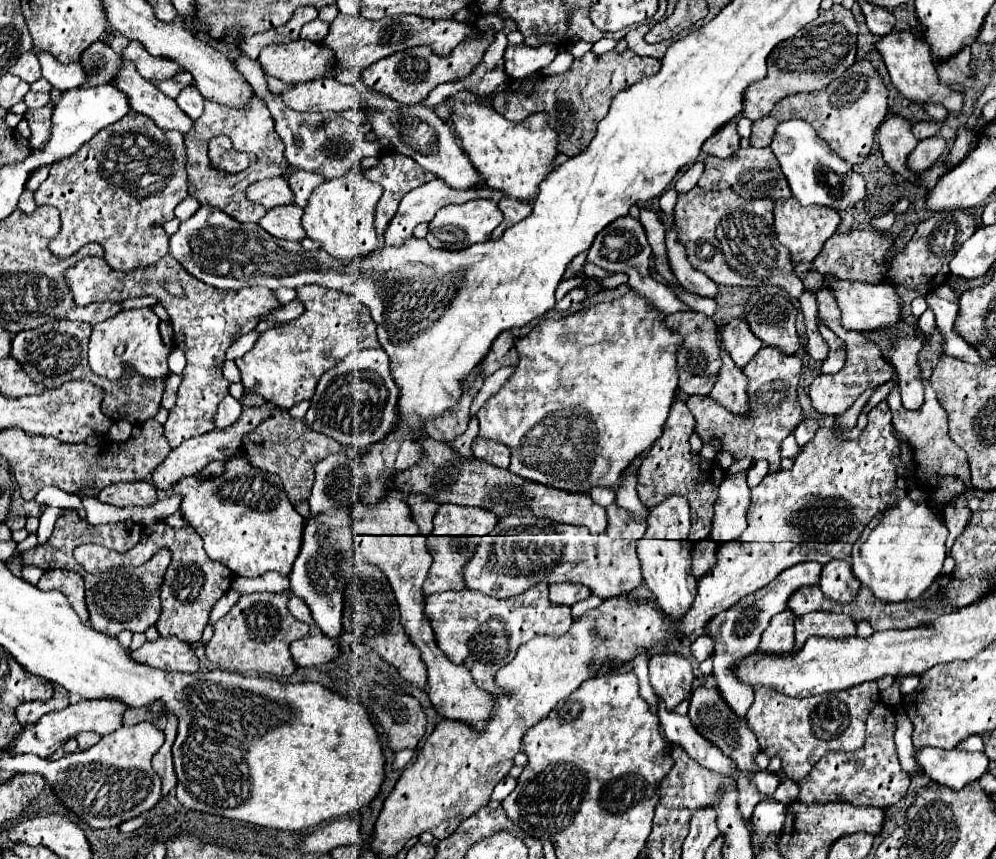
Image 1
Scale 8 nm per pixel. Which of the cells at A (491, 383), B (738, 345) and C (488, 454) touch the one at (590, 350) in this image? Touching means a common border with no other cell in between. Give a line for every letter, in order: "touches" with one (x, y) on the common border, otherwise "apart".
A: touches (496, 392)
B: apart
C: touches (499, 442)

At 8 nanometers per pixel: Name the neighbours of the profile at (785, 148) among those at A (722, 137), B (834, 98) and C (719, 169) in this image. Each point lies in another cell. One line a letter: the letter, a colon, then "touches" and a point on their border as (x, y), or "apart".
A: apart
B: touches (817, 134)
C: touches (781, 170)

